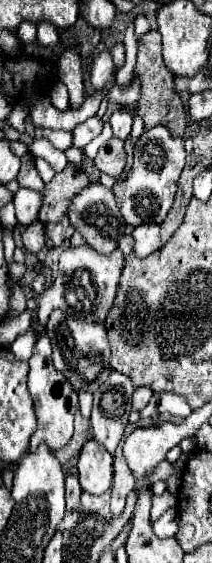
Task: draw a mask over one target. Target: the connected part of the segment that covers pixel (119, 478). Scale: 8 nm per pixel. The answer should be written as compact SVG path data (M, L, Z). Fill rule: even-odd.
M129 424L126 427L121 442L114 453L114 481L112 481L112 489L110 489L110 495L112 495L112 517L118 517L122 511L124 511L124 505L126 505L126 497L130 493L136 493L138 489L138 483L136 483L136 477L134 473L128 469L126 461L124 461L123 448L126 437L137 428L137 424Z

